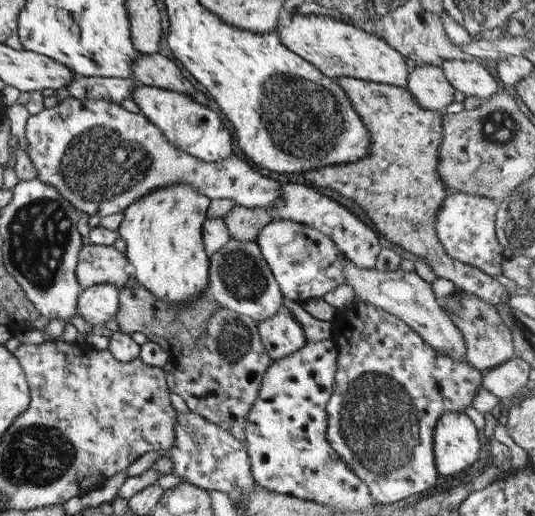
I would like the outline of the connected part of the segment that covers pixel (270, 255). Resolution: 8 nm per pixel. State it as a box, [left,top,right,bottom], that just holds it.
[256,220,344,303]

